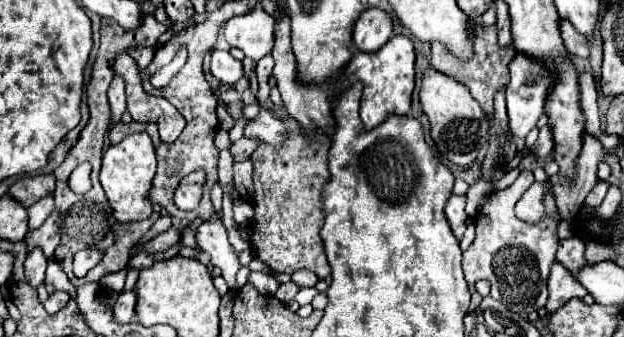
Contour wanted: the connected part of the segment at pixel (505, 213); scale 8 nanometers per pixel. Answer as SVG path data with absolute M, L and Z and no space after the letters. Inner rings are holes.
M522 170L520 176L514 180L512 186L508 186L502 192L492 192L486 204L480 208L474 224L476 224L476 238L472 246L464 252L462 270L466 282L472 286L478 278L484 278L490 282L492 292L490 296L498 302L504 302L512 312L520 312L522 304L532 304L534 310L540 310L546 304L548 290L548 274L550 266L554 262L556 250L558 250L558 234L556 226L560 222L554 196L548 194L544 204L548 210L548 218L544 218L538 224L526 224L516 218L514 206L520 200L520 196L528 190L528 186L534 182L534 176L530 170Z

